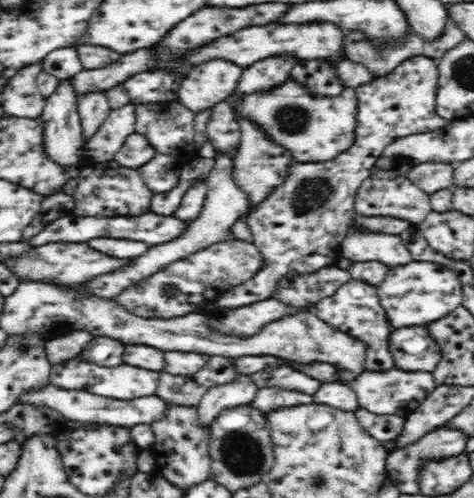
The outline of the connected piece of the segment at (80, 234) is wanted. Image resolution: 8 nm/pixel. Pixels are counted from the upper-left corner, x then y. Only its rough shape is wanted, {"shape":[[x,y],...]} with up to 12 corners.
{"shape":[[59,217],[25,243],[133,239],[147,245],[181,237],[189,223],[139,217]]}

